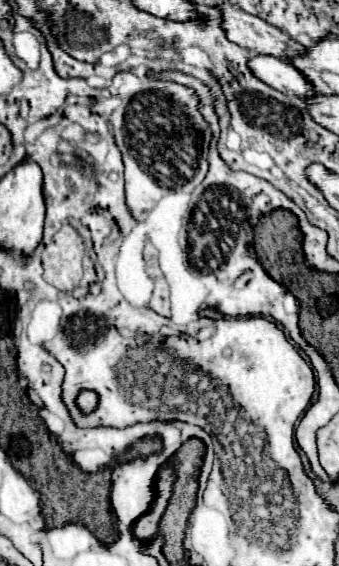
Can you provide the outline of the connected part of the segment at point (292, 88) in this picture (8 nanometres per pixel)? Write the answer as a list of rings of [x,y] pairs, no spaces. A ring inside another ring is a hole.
[[[256,55],[250,59],[248,65],[258,79],[262,79],[284,95],[310,97],[310,93],[314,93],[314,89],[310,89],[310,81],[306,81],[306,77],[302,77],[302,73],[298,73],[298,69],[294,69],[294,65],[284,59]]]

